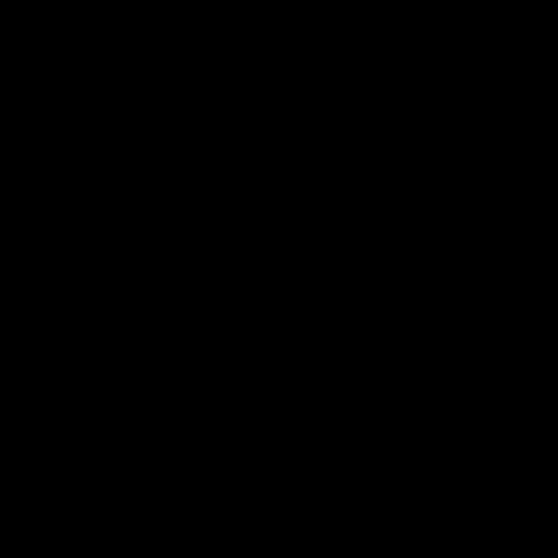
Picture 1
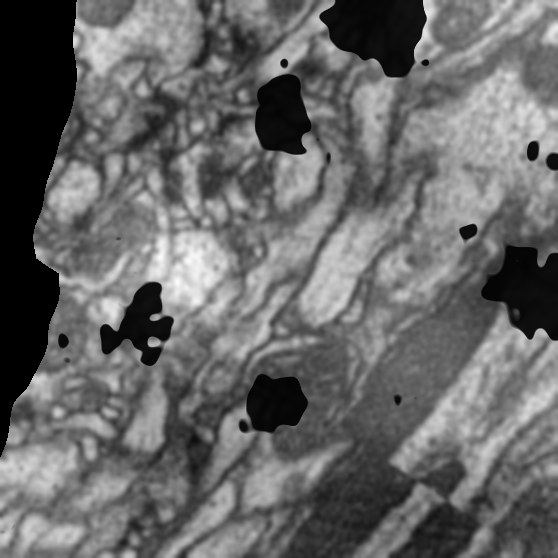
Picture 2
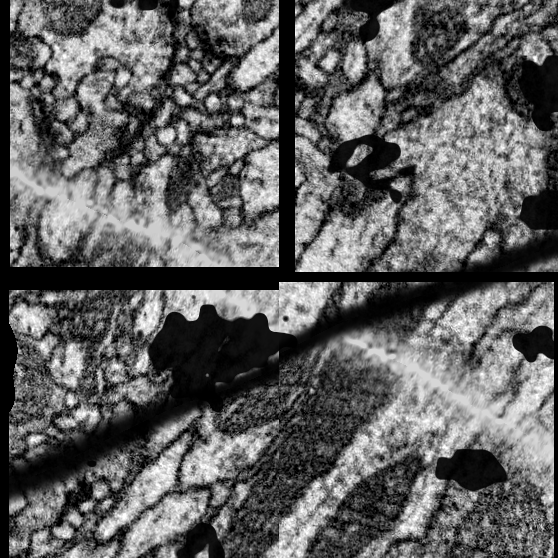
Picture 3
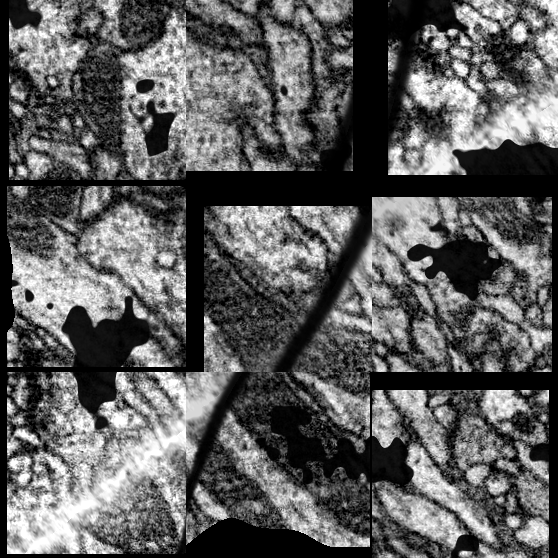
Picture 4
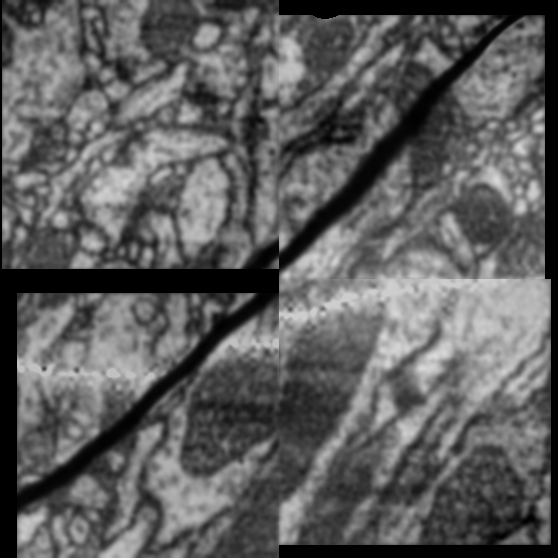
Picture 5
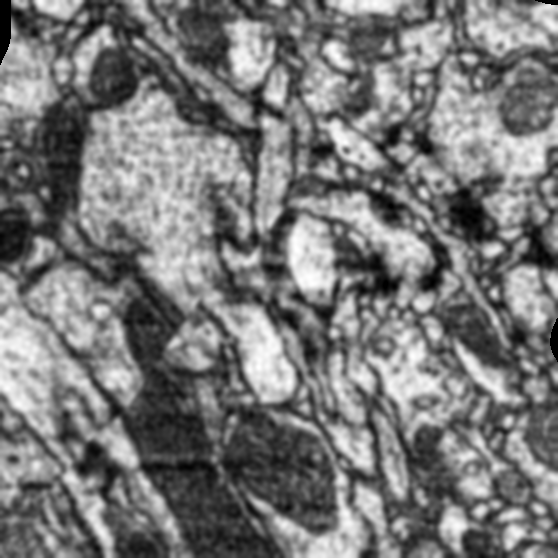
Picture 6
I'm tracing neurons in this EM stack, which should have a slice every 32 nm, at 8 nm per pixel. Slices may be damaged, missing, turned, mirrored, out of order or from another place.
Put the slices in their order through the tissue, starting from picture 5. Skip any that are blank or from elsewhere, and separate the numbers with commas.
5, 6, 4, 2, 3

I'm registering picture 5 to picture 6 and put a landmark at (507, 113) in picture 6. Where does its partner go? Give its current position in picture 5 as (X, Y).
(7, 43)

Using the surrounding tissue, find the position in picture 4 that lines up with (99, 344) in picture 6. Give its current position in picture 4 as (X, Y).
(170, 292)

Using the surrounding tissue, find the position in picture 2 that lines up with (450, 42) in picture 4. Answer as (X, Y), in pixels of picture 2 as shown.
(207, 103)

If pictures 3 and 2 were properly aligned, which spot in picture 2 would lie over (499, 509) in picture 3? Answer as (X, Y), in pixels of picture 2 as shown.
(537, 510)

